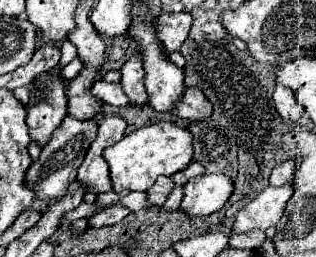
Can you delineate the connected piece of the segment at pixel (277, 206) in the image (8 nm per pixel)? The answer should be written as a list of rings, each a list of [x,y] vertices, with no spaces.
[[[286,183],[282,187],[272,187],[268,185],[254,201],[250,201],[236,217],[234,231],[244,233],[250,229],[262,229],[266,231],[268,227],[274,227],[286,207],[286,201],[292,195],[292,185]]]

